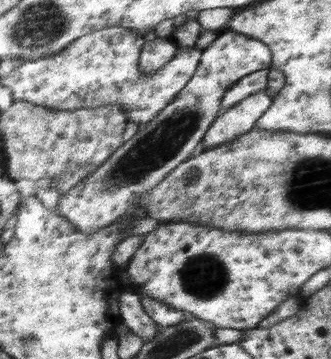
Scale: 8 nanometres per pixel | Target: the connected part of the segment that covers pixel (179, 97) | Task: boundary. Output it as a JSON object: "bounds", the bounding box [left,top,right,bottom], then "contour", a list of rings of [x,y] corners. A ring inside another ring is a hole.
{"bounds":[60,30,270,235],"contour":[[[231,30],[219,32],[216,39],[203,49],[198,69],[184,89],[176,94],[174,101],[150,122],[140,126],[137,133],[118,147],[92,175],[60,197],[60,217],[74,225],[81,235],[91,235],[130,213],[140,194],[160,184],[180,163],[197,152],[204,135],[219,117],[220,101],[227,94],[228,87],[248,74],[270,67],[268,53],[260,40]]]}

